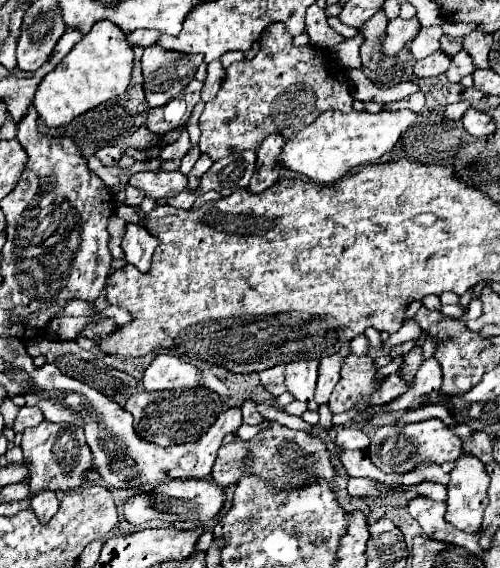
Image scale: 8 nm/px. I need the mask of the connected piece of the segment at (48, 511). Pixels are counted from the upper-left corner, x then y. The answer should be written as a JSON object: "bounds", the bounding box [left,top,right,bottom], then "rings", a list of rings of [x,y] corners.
{"bounds":[31,492,59,524],"rings":[[[41,492],[31,500],[31,510],[35,512],[41,524],[49,522],[57,512],[57,508],[59,508],[59,498],[55,492]]]}

